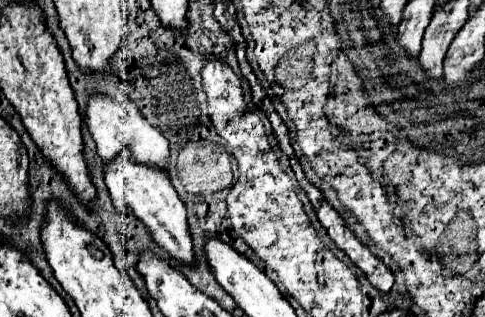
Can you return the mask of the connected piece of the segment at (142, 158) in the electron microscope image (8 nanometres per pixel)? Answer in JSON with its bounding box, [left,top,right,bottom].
[84,94,170,166]

